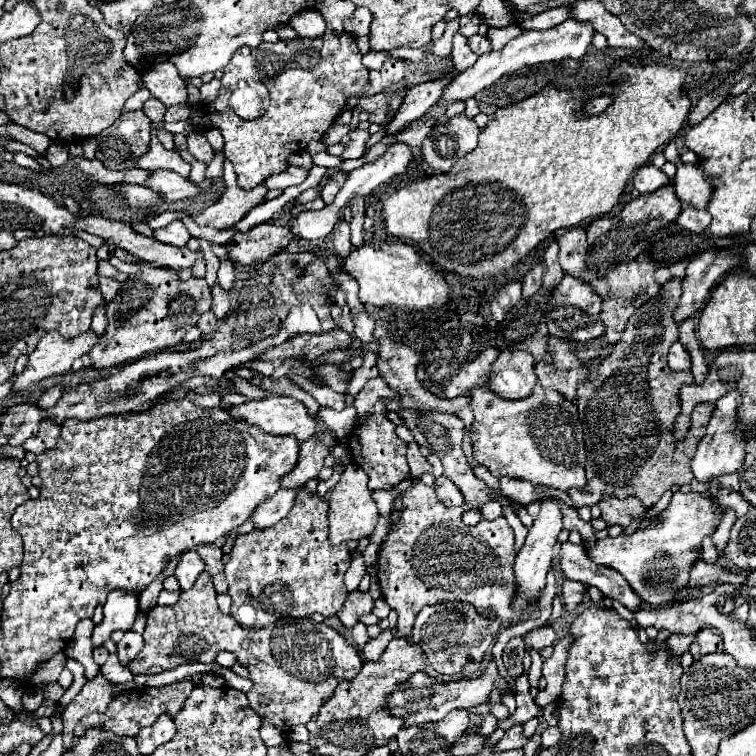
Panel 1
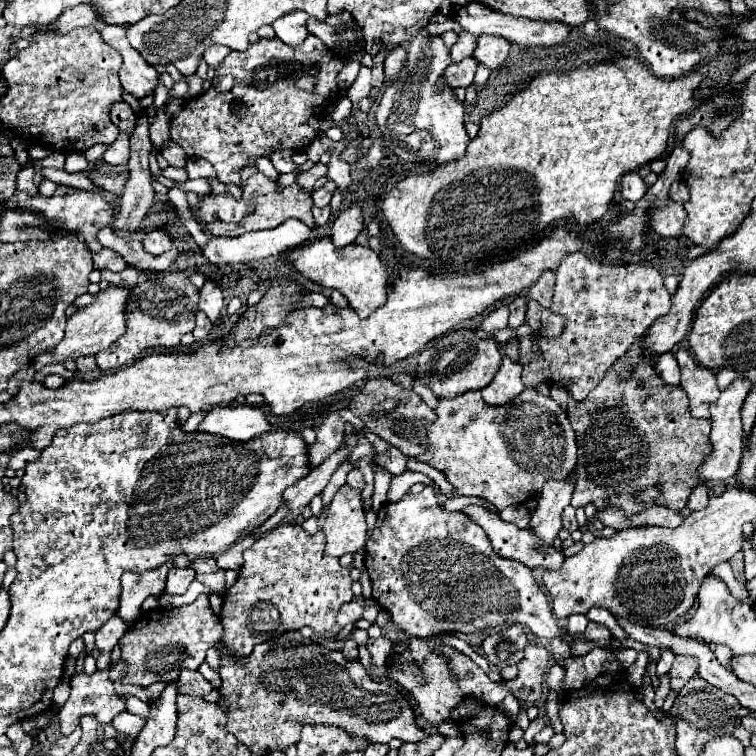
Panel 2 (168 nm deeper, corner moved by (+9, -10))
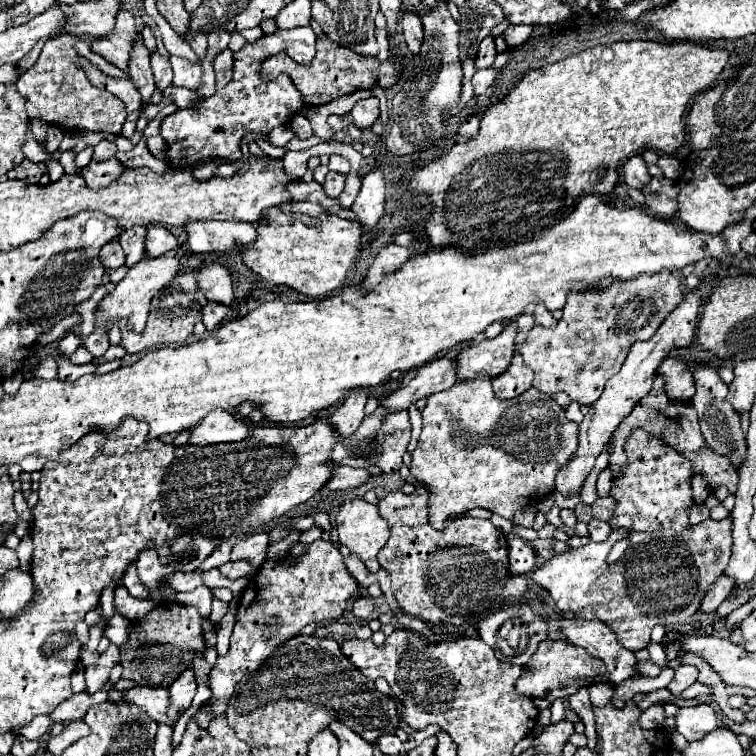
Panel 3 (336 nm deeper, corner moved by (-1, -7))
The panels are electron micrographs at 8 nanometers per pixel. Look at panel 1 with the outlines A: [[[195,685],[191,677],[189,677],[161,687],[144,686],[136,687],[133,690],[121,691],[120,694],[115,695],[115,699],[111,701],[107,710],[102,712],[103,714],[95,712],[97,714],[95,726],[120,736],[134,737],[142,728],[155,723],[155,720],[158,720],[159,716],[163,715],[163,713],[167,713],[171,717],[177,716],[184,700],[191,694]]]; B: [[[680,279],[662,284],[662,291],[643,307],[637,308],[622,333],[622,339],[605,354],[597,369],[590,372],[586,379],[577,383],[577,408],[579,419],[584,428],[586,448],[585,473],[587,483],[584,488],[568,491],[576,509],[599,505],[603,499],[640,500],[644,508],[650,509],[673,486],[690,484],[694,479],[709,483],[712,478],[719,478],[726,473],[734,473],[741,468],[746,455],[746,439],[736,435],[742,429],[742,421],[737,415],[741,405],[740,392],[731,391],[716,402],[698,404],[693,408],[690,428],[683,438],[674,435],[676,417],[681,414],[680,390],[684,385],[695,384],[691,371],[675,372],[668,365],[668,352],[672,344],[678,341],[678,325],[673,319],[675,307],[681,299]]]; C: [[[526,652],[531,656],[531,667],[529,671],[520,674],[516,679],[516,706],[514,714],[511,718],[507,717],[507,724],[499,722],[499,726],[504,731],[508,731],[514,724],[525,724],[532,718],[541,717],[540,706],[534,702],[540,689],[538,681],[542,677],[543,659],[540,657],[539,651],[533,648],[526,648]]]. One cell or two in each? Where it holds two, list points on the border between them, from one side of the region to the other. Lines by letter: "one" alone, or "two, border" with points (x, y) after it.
A: one
B: two, border (716, 405), (690, 459), (689, 466), (694, 478)
C: two, border (526, 672), (529, 683), (528, 689), (533, 700)

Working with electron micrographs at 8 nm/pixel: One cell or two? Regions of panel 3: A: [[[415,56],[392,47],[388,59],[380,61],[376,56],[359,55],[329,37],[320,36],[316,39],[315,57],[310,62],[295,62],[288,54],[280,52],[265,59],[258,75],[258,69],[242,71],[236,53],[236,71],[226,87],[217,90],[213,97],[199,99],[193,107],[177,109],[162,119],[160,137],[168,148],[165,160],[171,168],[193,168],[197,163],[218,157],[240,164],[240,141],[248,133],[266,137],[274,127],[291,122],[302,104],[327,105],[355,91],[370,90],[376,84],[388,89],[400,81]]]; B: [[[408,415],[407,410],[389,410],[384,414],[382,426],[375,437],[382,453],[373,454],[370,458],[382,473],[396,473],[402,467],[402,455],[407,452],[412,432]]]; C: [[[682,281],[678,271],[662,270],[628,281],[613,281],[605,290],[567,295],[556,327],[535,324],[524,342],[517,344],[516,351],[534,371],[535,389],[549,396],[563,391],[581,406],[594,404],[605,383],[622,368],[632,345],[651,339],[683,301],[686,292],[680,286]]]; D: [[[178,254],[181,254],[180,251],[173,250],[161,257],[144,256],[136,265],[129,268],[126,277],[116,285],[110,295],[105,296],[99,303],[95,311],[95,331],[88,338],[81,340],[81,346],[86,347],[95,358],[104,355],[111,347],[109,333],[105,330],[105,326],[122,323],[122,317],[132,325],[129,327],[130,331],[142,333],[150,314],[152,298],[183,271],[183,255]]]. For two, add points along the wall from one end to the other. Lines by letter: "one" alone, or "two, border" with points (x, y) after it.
A: two, border (259, 76), (269, 81), (284, 73), (301, 94), (301, 98), (305, 103)
B: one
C: one
D: one

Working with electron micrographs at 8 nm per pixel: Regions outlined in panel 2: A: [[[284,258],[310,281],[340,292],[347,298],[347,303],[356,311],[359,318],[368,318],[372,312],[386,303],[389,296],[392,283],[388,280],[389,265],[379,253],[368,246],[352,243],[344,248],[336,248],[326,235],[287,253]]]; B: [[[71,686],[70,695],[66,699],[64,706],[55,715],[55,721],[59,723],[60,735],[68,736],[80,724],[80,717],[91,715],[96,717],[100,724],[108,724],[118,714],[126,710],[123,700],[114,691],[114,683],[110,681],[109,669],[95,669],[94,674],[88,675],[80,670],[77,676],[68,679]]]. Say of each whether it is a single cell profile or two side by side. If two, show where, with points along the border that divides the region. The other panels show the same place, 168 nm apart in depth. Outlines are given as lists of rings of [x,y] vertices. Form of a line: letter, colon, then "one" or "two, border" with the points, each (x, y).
A: one
B: one

